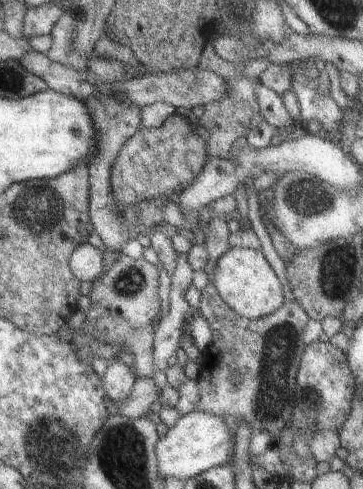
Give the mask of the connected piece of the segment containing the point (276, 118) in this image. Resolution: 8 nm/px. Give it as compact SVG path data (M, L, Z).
M257 84L253 90L255 90L257 104L261 108L261 114L263 114L265 120L271 126L284 129L294 125L294 127L301 128L302 123L299 120L291 118L279 94L275 94L273 90L262 84Z

